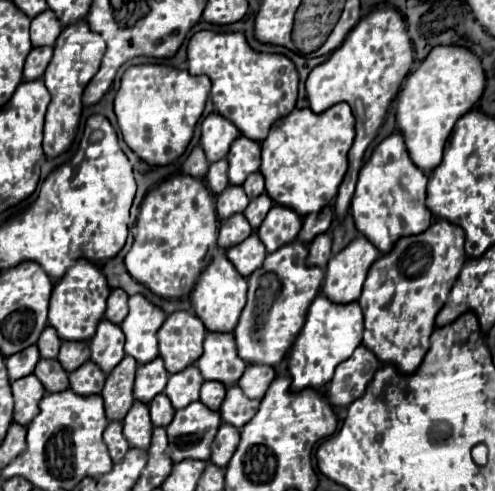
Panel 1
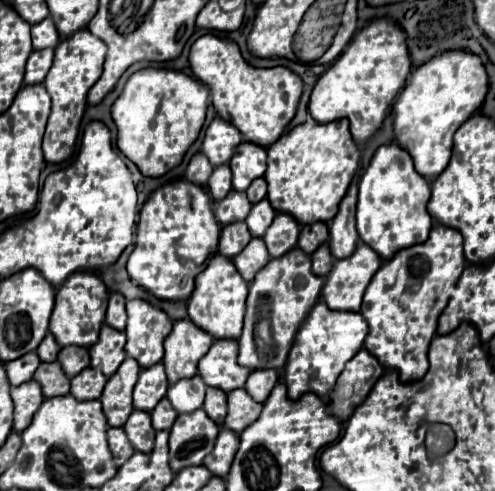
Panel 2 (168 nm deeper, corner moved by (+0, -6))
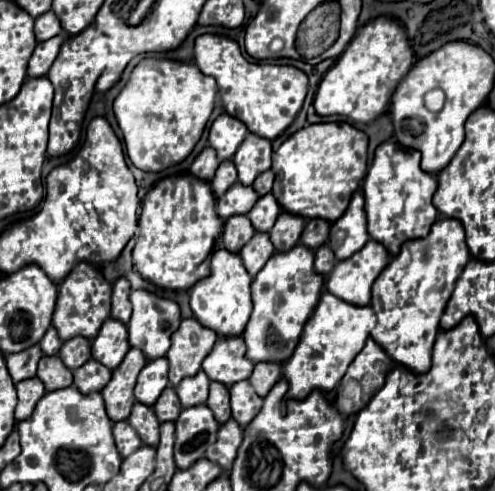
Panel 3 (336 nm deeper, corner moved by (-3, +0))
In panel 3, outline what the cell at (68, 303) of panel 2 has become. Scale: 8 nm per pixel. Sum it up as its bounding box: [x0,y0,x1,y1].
[53,262,111,340]

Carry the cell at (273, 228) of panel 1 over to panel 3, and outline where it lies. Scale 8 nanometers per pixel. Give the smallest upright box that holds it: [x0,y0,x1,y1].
[269,212,305,252]

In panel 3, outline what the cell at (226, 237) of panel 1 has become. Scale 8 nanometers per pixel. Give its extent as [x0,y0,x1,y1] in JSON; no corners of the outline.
[223,216,255,252]

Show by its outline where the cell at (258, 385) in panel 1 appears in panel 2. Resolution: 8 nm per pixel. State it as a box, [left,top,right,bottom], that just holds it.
[246,370,278,402]

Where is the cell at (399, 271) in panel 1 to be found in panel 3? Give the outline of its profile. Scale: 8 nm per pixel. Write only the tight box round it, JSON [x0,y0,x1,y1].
[371,218,469,374]

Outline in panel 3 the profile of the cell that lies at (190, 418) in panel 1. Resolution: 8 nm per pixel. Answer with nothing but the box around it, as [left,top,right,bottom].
[175,404,219,470]

